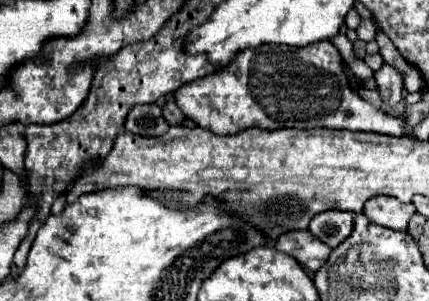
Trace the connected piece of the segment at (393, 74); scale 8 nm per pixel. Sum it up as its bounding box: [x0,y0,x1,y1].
[374,64,404,104]

